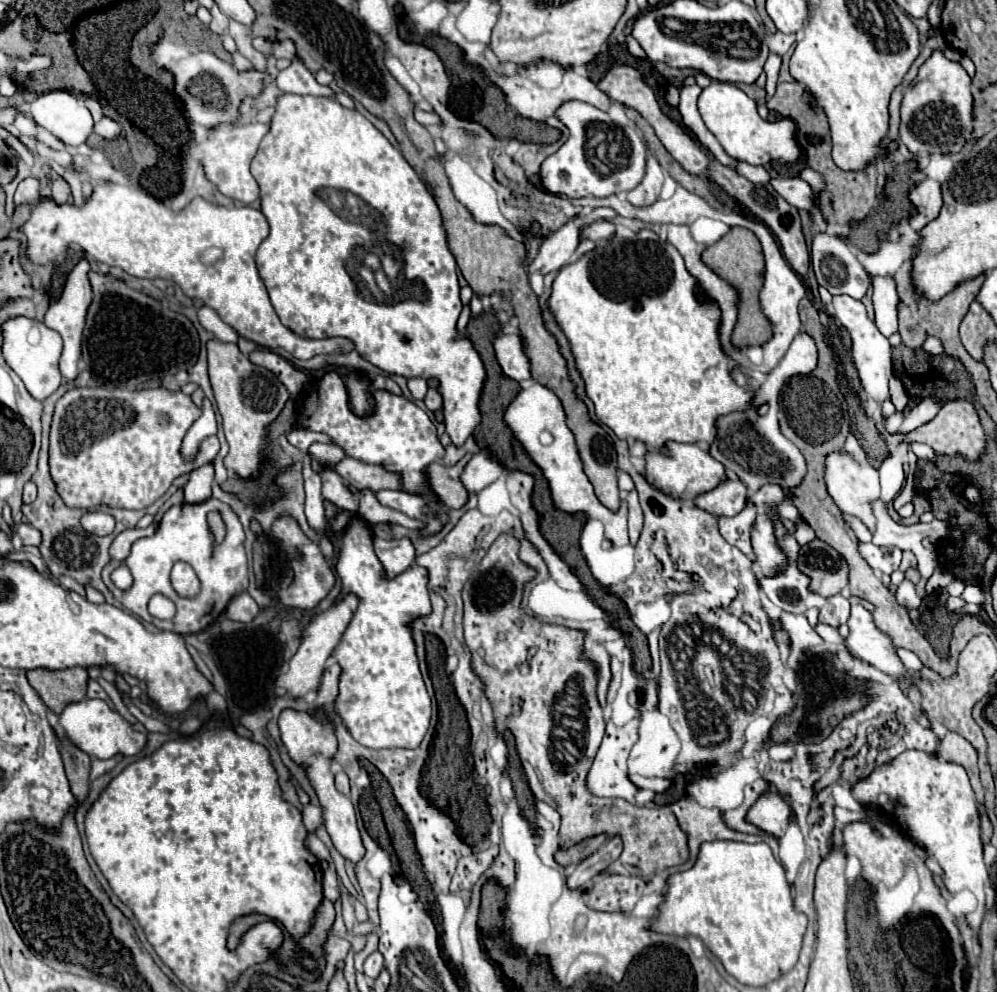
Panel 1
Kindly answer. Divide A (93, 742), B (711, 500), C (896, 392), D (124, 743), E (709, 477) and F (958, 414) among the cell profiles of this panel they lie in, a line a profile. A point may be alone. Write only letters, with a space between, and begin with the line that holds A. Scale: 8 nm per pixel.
A D
B
C
E
F

